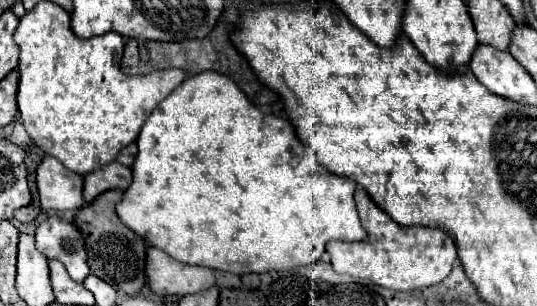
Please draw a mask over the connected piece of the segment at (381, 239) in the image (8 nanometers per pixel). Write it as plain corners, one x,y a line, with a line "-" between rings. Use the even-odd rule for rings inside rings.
355,190
357,212
363,228
369,236
361,242
329,242
327,252
331,256
331,264
335,272
349,274
357,278
371,280
377,286
389,290
417,290
427,288
449,276
455,260
457,260
457,244
449,234
439,228
425,226
401,226
385,210
381,210
371,196
363,190

